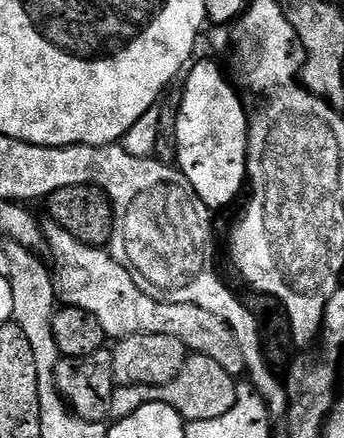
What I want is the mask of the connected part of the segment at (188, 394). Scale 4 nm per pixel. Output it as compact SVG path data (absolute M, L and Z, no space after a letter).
M191 353L185 367L177 379L164 385L121 385L116 388L111 400L110 416L115 421L133 415L141 407L149 403L165 403L173 407L183 416L184 422L204 421L205 419L221 419L225 411L233 411L233 403L237 403L239 385L217 359L207 357L203 353Z

